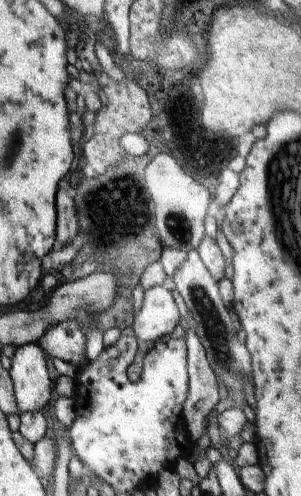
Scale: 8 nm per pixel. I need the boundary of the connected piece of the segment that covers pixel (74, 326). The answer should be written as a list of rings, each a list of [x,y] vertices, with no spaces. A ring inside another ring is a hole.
[[[68,320],[49,328],[36,343],[52,358],[78,365],[87,356],[85,336],[77,321]]]

